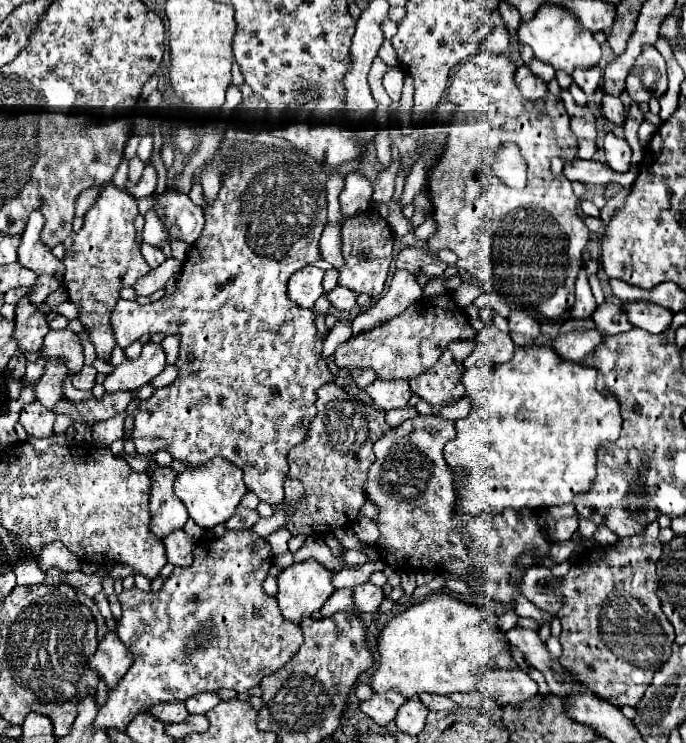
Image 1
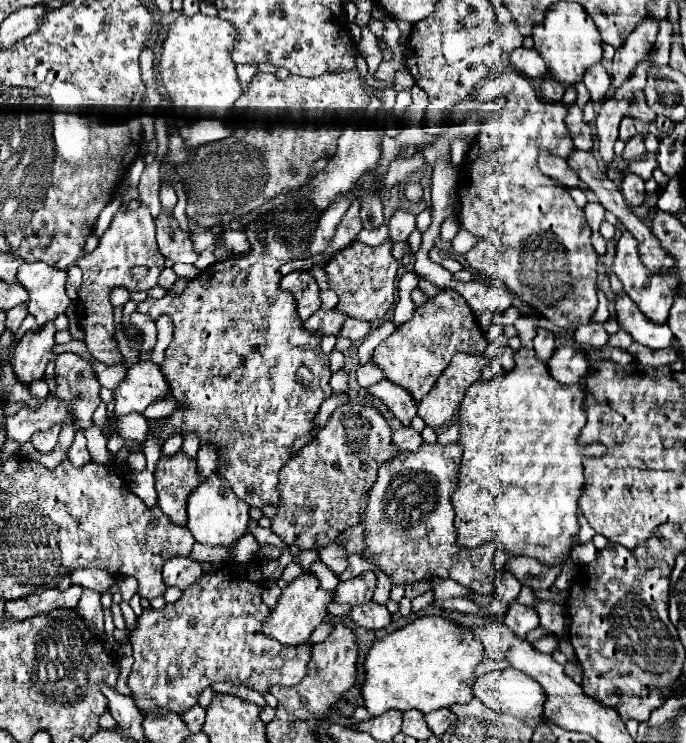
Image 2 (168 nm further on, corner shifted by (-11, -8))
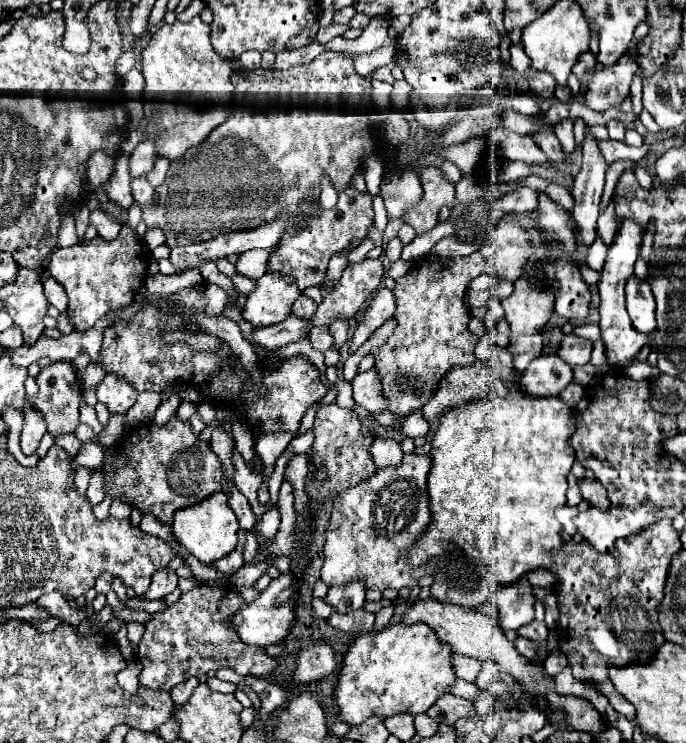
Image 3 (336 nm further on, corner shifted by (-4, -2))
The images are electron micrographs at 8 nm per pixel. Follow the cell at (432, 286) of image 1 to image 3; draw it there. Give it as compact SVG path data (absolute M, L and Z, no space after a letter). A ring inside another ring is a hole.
M380 286L380 290L376 292L370 306L364 310L364 314L362 314L362 318L354 330L354 336L350 340L350 350L354 352L358 346L362 346L366 342L366 338L394 314L394 310L396 310L394 292Z

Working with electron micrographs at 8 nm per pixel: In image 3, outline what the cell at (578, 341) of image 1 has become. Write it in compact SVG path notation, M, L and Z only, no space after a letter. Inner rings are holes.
M542 354L530 362L520 376L520 388L530 394L560 394L574 380L574 370L564 360L554 362L552 354Z

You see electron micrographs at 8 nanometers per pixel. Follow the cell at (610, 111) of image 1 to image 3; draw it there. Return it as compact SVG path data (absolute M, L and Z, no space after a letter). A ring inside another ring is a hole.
M610 120L606 124L608 128L608 134L612 140L624 140L624 134L626 134L626 126L620 122L620 120Z

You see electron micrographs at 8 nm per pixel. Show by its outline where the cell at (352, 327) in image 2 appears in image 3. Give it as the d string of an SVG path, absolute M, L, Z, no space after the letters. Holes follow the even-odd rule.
M316 326L316 328L310 330L310 342L312 342L312 346L316 350L324 352L324 350L328 350L334 344L334 338L332 338L328 326Z

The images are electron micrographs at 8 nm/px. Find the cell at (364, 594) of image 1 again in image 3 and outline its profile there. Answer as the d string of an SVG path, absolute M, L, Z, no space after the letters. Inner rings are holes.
M364 608L356 610L356 612L346 612L346 614L332 614L328 618L328 624L346 632L372 632L374 630L374 620L376 616L372 612L366 612Z

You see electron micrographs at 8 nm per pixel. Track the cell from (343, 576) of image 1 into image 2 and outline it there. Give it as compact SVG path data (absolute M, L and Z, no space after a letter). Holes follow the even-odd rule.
M363 572L363 574L357 576L357 578L351 578L351 580L347 580L347 582L341 582L341 584L335 588L333 600L339 602L339 604L345 602L345 604L351 604L351 606L367 604L367 602L371 602L371 598L373 598L375 582L377 582L375 572Z

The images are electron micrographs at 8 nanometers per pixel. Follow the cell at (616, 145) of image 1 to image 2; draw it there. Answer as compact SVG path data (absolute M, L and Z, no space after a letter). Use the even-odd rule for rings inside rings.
M629 174L621 182L621 192L630 207L638 207L645 201L645 181L635 174Z

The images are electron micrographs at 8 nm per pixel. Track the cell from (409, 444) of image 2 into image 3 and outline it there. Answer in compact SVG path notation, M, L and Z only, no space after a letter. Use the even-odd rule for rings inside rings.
M376 438L372 444L372 456L376 460L376 466L384 468L390 464L400 464L404 458L404 452L402 452L402 446L398 440Z

